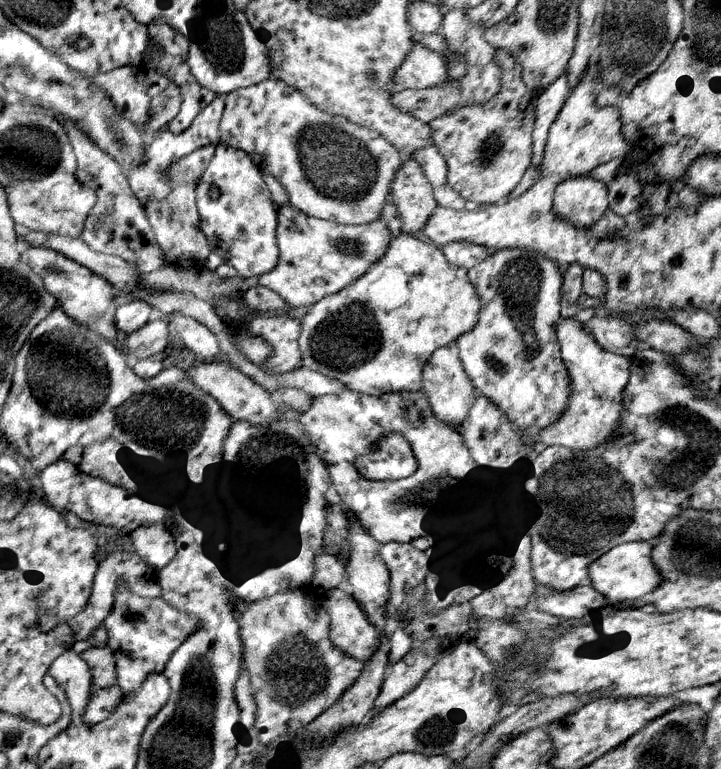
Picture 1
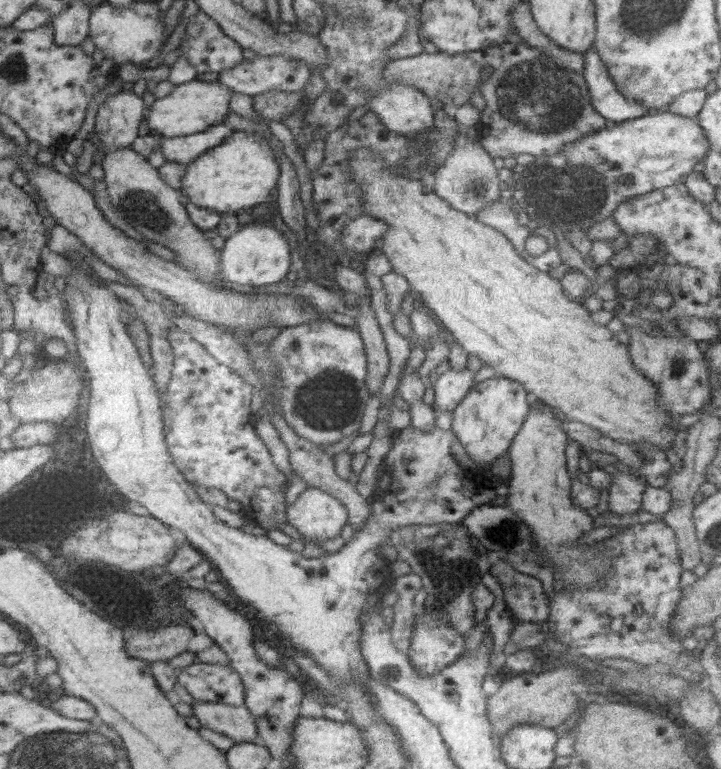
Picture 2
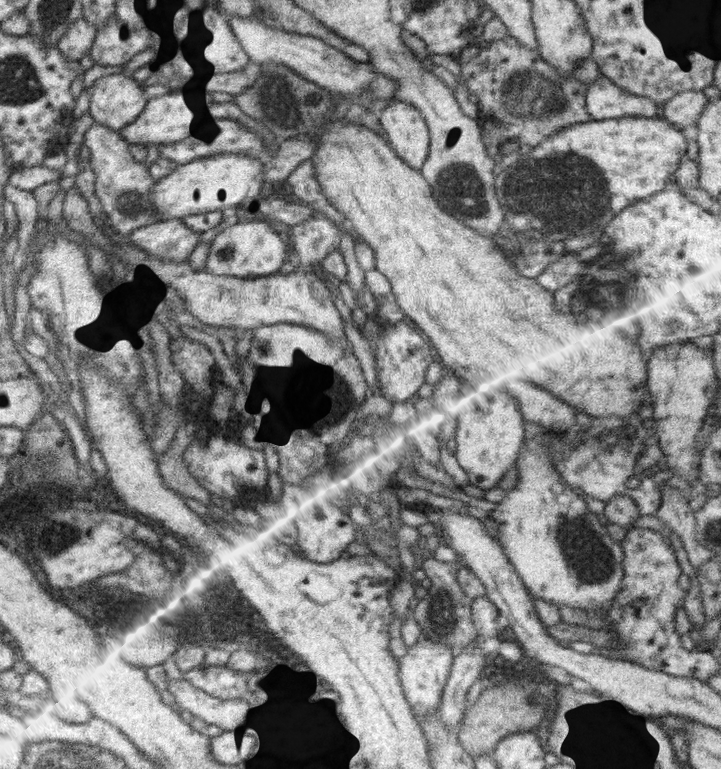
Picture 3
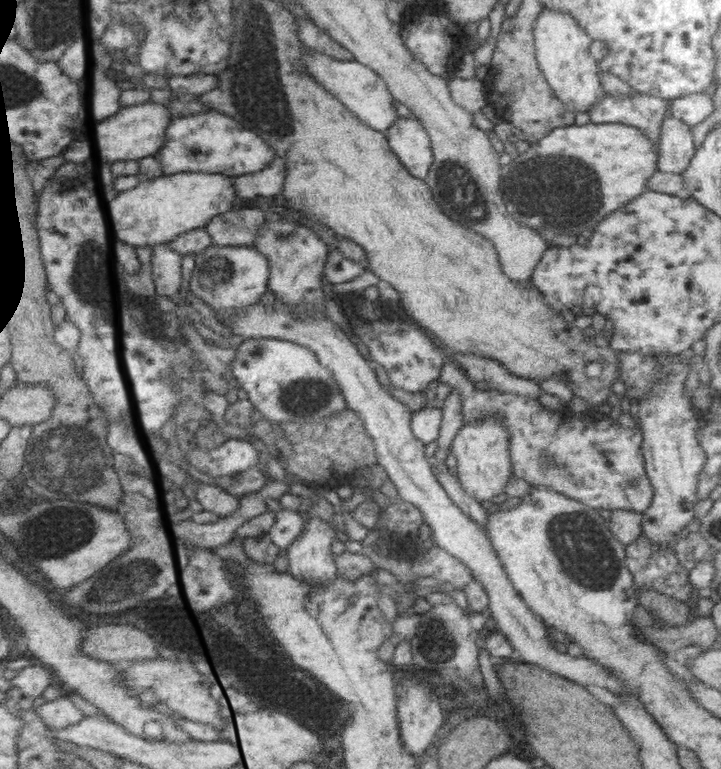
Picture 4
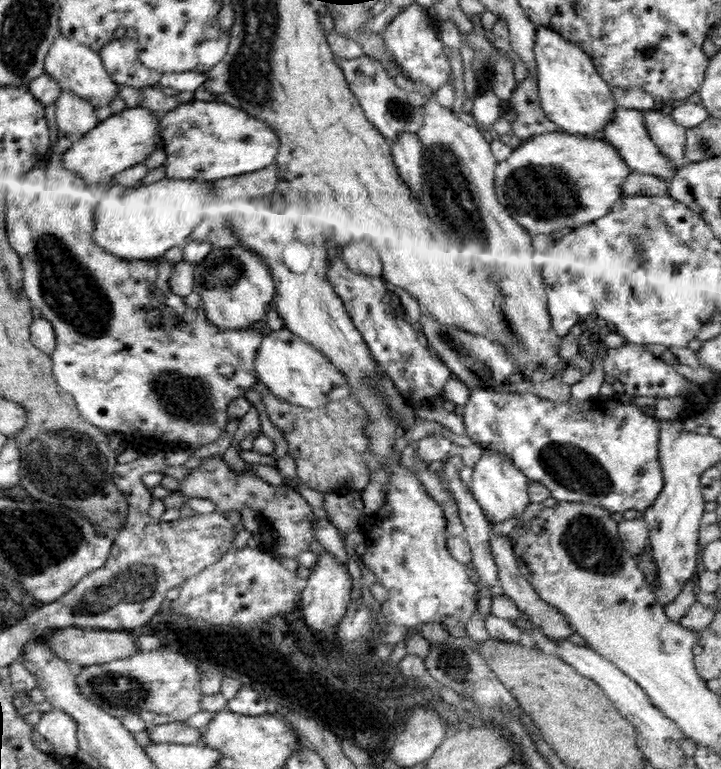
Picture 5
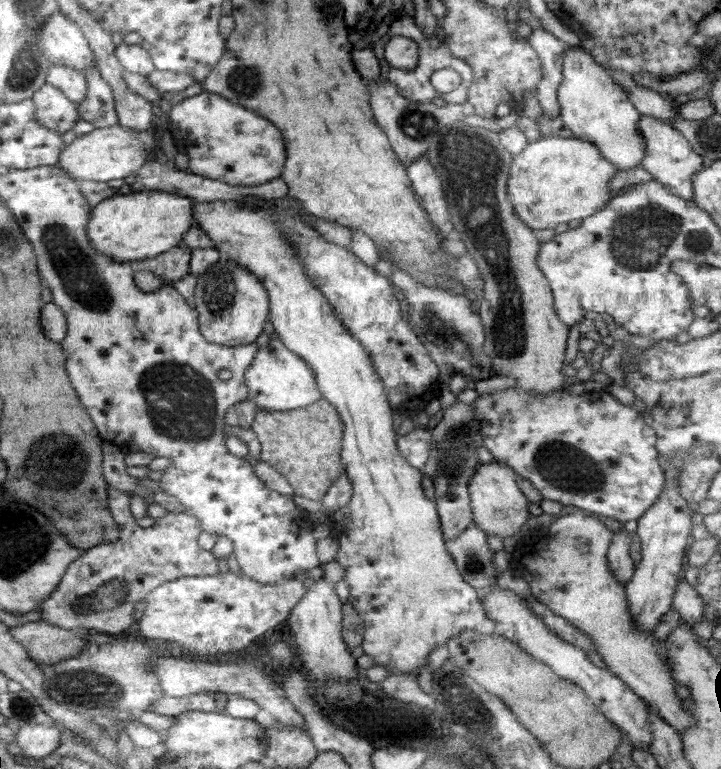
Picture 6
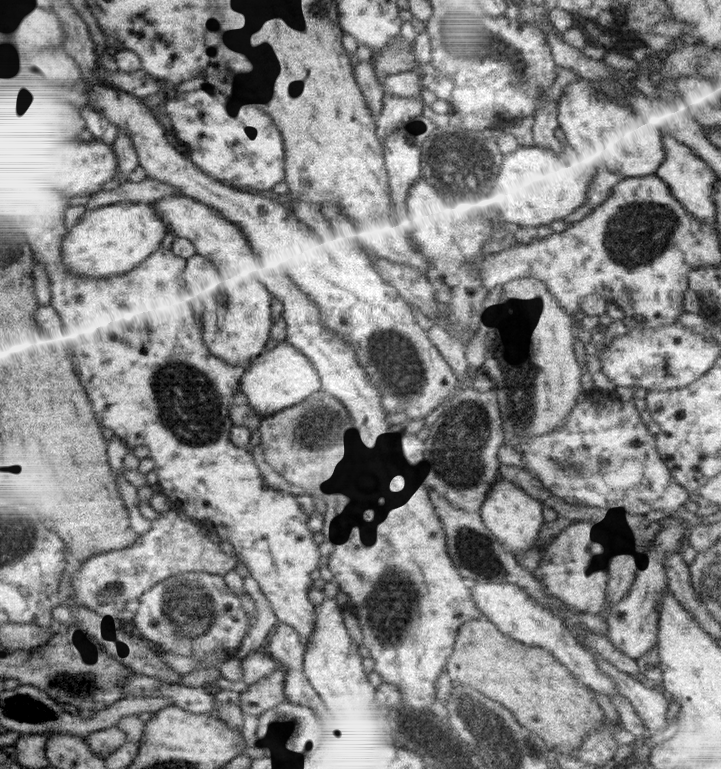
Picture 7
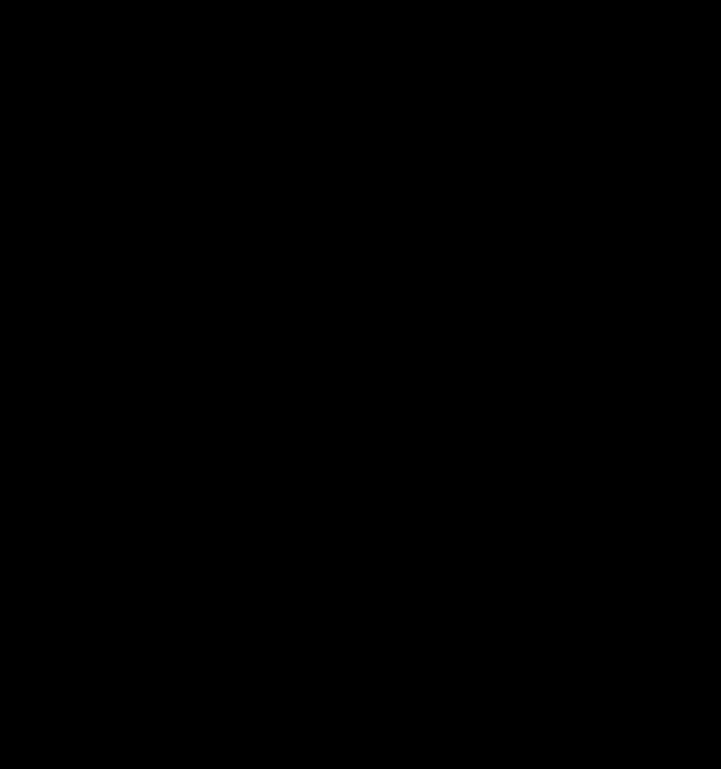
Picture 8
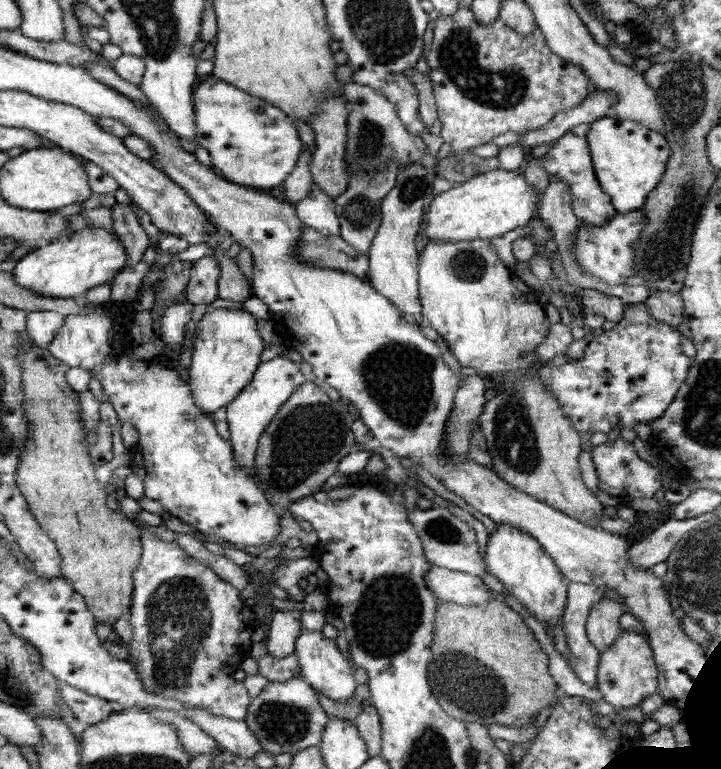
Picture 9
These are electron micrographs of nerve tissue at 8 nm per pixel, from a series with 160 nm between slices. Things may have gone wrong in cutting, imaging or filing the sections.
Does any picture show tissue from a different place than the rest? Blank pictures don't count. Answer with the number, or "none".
1

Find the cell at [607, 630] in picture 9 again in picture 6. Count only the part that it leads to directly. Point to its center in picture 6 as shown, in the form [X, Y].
[622, 565]

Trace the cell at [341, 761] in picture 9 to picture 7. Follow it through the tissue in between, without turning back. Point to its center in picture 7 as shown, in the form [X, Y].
[332, 663]

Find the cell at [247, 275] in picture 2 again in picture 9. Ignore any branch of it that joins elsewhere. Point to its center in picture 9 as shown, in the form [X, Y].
[226, 356]

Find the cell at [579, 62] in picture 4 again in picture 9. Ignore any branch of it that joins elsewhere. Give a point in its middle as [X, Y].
[630, 160]

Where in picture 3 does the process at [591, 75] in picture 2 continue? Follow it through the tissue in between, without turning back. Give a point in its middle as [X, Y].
[605, 100]

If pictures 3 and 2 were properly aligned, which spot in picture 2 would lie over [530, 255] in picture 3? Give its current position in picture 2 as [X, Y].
[537, 250]

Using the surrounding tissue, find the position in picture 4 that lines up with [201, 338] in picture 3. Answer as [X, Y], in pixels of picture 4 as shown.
[194, 349]

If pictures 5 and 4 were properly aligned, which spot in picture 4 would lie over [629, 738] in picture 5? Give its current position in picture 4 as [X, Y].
[617, 746]

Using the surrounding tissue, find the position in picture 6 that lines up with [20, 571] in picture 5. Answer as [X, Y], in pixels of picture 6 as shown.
[5, 572]

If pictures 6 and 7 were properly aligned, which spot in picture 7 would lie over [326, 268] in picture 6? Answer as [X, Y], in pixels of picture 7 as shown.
[331, 265]

